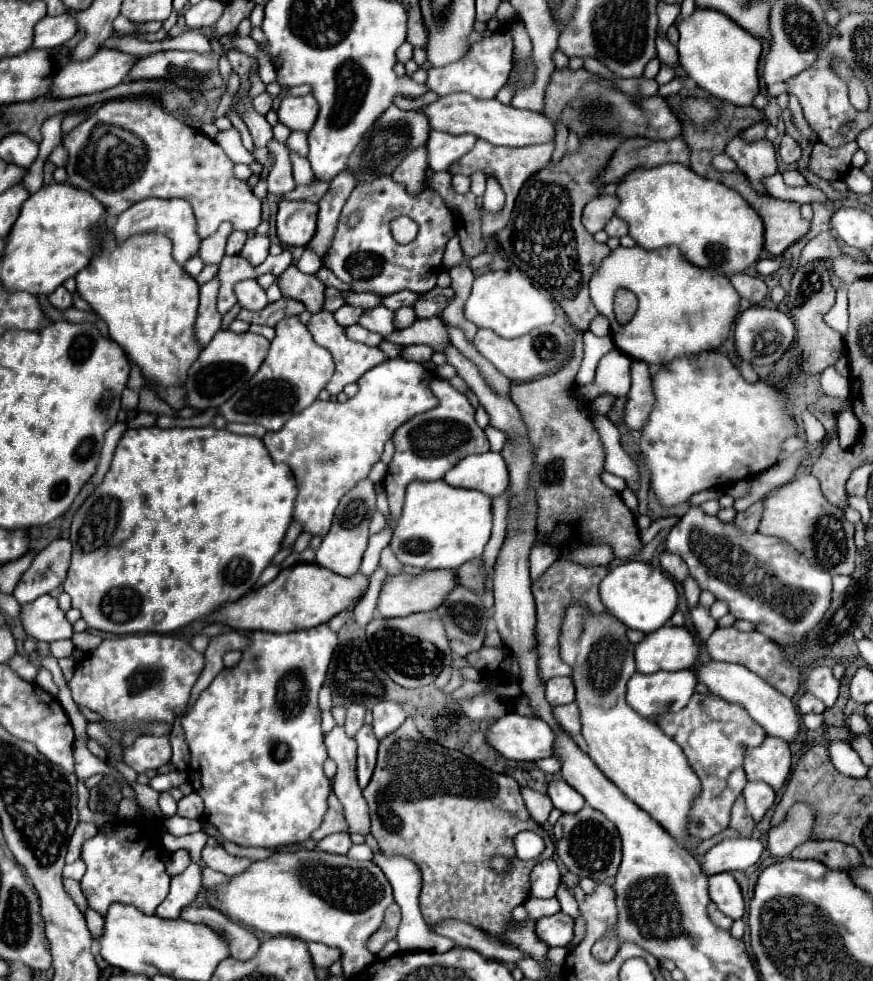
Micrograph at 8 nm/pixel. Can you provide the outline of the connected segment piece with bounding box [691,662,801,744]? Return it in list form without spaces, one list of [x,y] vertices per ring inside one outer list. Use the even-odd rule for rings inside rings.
[[[705,662],[705,664],[693,666],[691,670],[697,676],[697,682],[705,684],[709,688],[709,692],[725,698],[727,702],[743,704],[747,708],[749,716],[757,724],[761,724],[769,736],[781,738],[787,744],[791,744],[799,736],[801,716],[799,716],[797,706],[793,704],[793,700],[789,700],[787,696],[775,692],[775,688],[771,688],[765,680],[761,680],[751,670],[743,668],[741,664],[727,664],[727,662]]]

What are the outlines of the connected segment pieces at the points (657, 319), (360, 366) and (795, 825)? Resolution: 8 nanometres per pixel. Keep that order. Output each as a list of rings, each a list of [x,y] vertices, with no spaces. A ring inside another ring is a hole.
[[[639,246],[615,248],[593,272],[589,294],[599,314],[609,318],[615,346],[647,364],[667,364],[681,354],[723,346],[739,312],[739,294],[731,280],[689,264],[675,246],[659,250],[643,250]],[[619,288],[631,290],[639,300],[633,320],[623,326],[613,316],[613,298]]]
[[[327,310],[313,314],[311,320],[309,320],[309,324],[307,324],[307,328],[309,328],[309,332],[313,334],[313,340],[315,340],[319,346],[327,348],[327,350],[333,354],[333,360],[335,360],[335,366],[337,366],[337,368],[335,368],[333,378],[331,378],[329,384],[325,386],[331,396],[337,396],[337,394],[345,388],[345,384],[357,382],[369,368],[373,368],[373,366],[377,366],[377,364],[383,364],[383,360],[389,360],[389,358],[381,352],[381,348],[363,346],[363,344],[359,344],[359,342],[349,340],[349,338],[345,336],[345,328],[339,326],[339,324],[335,322],[333,314],[327,312]]]
[[[795,808],[787,820],[769,830],[769,848],[775,858],[785,858],[791,850],[809,840],[807,832],[811,832],[811,808]]]

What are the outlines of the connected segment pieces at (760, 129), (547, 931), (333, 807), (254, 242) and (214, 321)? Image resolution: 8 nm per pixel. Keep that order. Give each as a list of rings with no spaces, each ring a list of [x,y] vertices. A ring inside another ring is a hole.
[[[757,122],[757,124],[749,126],[749,128],[743,132],[743,138],[745,138],[747,142],[759,140],[759,138],[763,138],[763,136],[765,136],[765,124],[761,124],[761,122]]]
[[[563,912],[543,916],[535,924],[535,934],[547,946],[569,946],[573,940],[573,918]]]
[[[331,794],[329,796],[329,810],[323,816],[321,826],[311,834],[311,840],[319,842],[321,838],[325,838],[325,836],[329,836],[333,832],[345,832],[345,830],[347,830],[347,826],[345,826],[345,820],[343,820],[343,806],[335,798],[335,794]]]
[[[251,234],[239,254],[241,254],[251,266],[259,266],[259,264],[269,256],[269,238],[267,238],[267,236]]]
[[[215,276],[211,282],[203,284],[199,290],[201,298],[199,298],[199,314],[195,320],[195,330],[197,330],[197,338],[203,346],[211,342],[211,338],[215,336],[215,332],[219,330],[219,324],[221,324],[221,314],[215,308],[217,292],[219,292],[219,276]]]

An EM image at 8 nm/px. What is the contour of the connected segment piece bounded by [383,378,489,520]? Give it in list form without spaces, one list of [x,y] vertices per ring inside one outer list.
[[[431,380],[431,392],[439,398],[439,406],[423,412],[403,426],[399,426],[393,434],[395,456],[387,466],[387,476],[383,480],[391,518],[397,520],[403,508],[405,486],[413,480],[441,480],[453,464],[465,454],[485,454],[489,452],[489,440],[485,432],[475,424],[475,408],[469,398],[457,392],[447,380]]]

